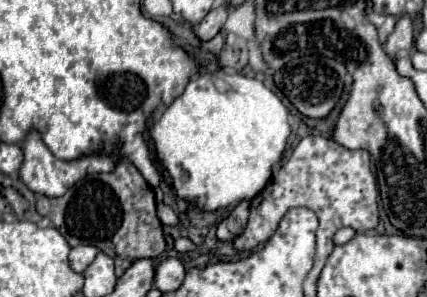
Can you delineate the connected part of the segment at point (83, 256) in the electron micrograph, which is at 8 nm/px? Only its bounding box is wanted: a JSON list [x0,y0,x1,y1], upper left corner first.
[70,246,98,274]

